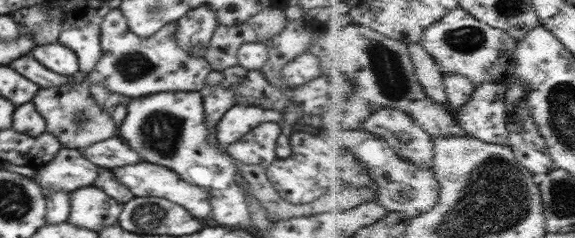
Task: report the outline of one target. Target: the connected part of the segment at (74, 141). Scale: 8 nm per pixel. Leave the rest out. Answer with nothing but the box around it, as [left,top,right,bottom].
[31,73,119,150]

